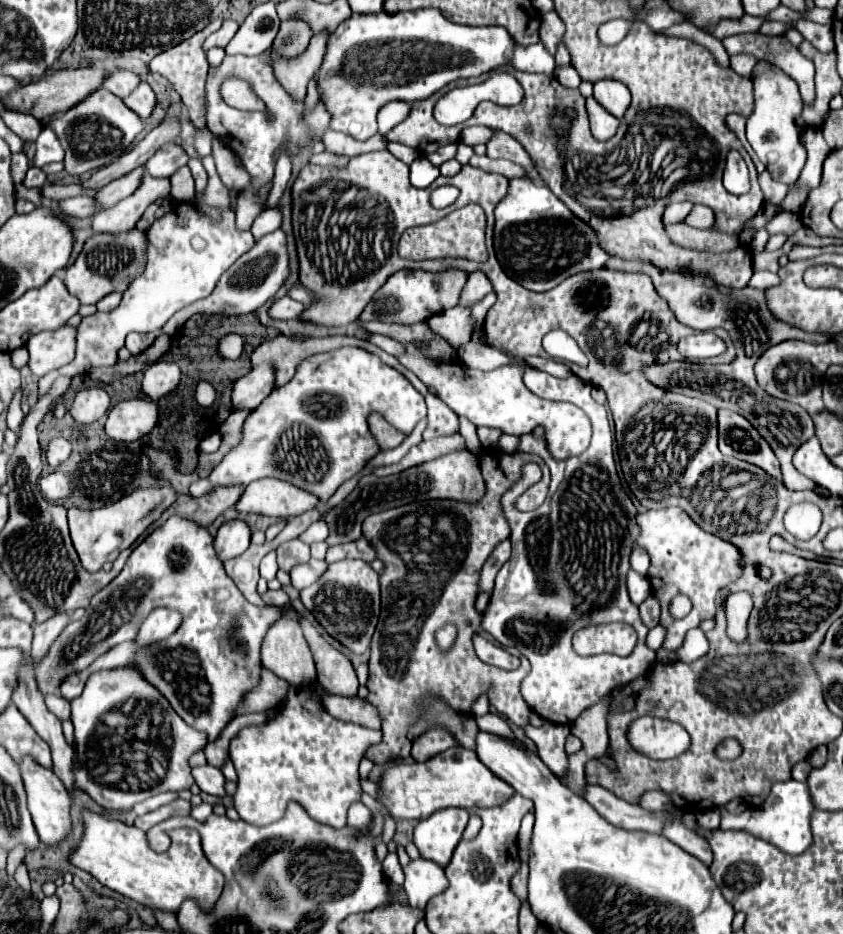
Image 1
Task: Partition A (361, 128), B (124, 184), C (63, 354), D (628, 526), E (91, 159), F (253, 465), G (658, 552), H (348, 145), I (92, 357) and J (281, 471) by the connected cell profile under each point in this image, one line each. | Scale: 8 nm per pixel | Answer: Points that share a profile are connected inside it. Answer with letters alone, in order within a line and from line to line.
A
B
C
D
E
F J
G
H
I

